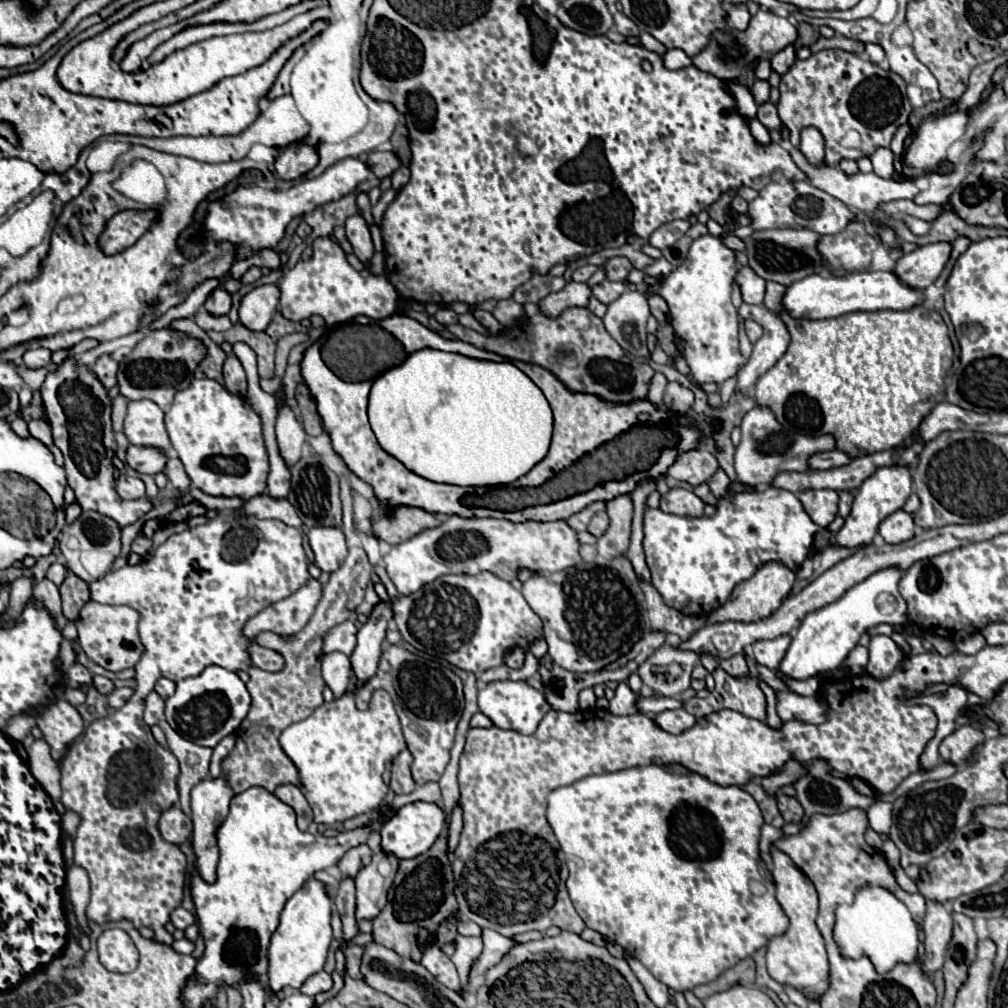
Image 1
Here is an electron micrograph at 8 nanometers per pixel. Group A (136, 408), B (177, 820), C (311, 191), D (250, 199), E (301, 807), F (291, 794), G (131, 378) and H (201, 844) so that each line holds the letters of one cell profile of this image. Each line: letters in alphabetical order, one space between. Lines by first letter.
A
B
C D
E F
G
H

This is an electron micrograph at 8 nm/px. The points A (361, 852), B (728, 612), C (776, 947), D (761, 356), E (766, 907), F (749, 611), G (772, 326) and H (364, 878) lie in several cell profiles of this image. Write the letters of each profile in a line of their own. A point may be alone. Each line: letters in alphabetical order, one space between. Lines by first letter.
A
B F
C
D G
E
H

